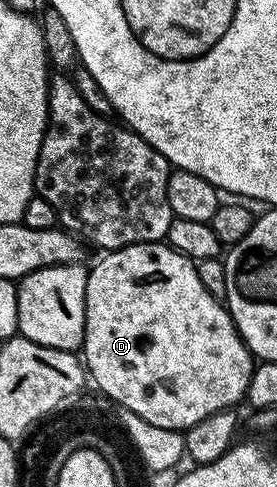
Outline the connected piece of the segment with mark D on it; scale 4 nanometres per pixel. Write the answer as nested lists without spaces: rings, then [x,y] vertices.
[[[146,241],[145,243],[137,243],[136,245],[126,245],[124,249],[112,249],[94,266],[90,266],[87,275],[87,286],[85,287],[85,335],[83,336],[83,343],[81,346],[81,357],[85,362],[86,372],[95,380],[94,388],[103,392],[105,395],[111,399],[120,410],[136,413],[141,419],[145,419],[149,423],[153,423],[153,427],[165,427],[166,429],[178,429],[180,431],[186,431],[189,427],[193,427],[193,423],[201,423],[201,419],[205,419],[209,415],[213,415],[217,411],[222,409],[230,409],[232,407],[238,406],[238,401],[242,402],[247,395],[247,388],[251,382],[251,370],[253,368],[253,354],[250,349],[248,349],[247,344],[243,342],[242,335],[237,331],[235,326],[235,321],[232,319],[231,314],[227,312],[226,304],[220,298],[209,295],[209,291],[205,291],[205,283],[201,283],[201,275],[199,274],[196,262],[192,261],[190,257],[181,255],[172,249],[170,245],[164,243],[163,241]]]

